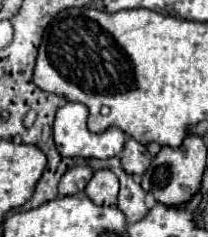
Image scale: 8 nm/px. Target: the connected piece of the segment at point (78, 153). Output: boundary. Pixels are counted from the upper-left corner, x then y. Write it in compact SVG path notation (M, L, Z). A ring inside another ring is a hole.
M66 103L54 119L54 141L62 157L108 159L120 155L126 135L118 127L92 133L86 127L88 109L82 103Z

